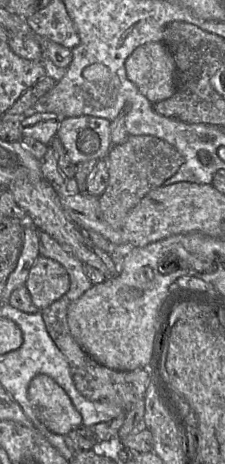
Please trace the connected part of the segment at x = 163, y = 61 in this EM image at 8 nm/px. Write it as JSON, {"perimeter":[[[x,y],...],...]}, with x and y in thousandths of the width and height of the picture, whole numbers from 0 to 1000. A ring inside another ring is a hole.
{"perimeter":[[[720,91],[613,101],[560,129],[569,170],[676,224],[778,200],[778,134]]]}

